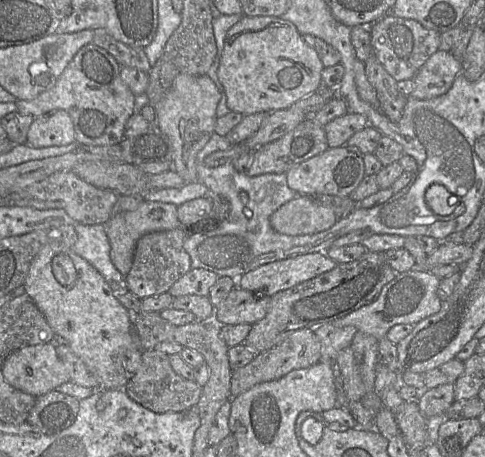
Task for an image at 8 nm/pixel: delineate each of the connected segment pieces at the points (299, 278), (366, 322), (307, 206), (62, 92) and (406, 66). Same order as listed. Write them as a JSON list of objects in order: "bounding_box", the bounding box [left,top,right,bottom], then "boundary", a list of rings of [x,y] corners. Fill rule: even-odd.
[{"bounding_box":[236,253,338,297],"boundary":[[[309,253],[263,264],[236,280],[236,287],[271,297],[277,292],[328,272],[338,263],[328,255]]]},{"bounding_box":[331,269,442,339],"boundary":[[[411,269],[399,273],[383,287],[379,296],[372,303],[331,324],[336,327],[353,326],[377,339],[384,338],[389,329],[397,324],[417,324],[439,312],[442,305],[442,301],[437,296],[439,283],[439,277],[428,271]]]},{"bounding_box":[270,194,338,235],"boundary":[[[297,194],[270,217],[270,224],[285,235],[315,234],[331,228],[338,216],[329,206],[314,197]]]},{"bounding_box":[16,43,135,146],"boundary":[[[93,43],[83,46],[68,63],[54,85],[30,100],[16,100],[17,111],[39,117],[54,110],[65,110],[71,117],[75,142],[108,146],[124,138],[124,127],[135,113],[135,95],[120,76],[121,65],[105,49]]]},{"bounding_box":[370,14,441,82],"boundary":[[[385,14],[382,18],[370,26],[370,31],[373,54],[397,82],[413,79],[425,62],[435,52],[439,51],[441,33],[435,30],[427,29],[419,22],[412,19],[400,18],[392,14]]]}]

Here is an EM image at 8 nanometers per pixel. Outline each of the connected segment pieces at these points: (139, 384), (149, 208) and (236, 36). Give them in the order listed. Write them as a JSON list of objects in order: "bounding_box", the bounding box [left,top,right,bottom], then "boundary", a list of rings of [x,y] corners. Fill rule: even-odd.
[{"bounding_box":[125,349,202,413],"boundary":[[[155,349],[142,351],[141,363],[130,376],[125,393],[135,402],[156,413],[184,412],[196,407],[202,394],[202,388],[195,380],[179,376],[172,368],[169,355]]]},{"bounding_box":[103,201,184,277],"boundary":[[[144,201],[133,210],[124,211],[110,217],[103,224],[111,247],[111,261],[124,277],[132,267],[136,244],[142,236],[151,232],[184,228],[178,219],[177,208],[178,206],[171,203]]]},{"bounding_box":[217,16,323,115],"boundary":[[[243,16],[226,34],[217,76],[224,88],[229,110],[248,115],[290,108],[322,86],[323,69],[317,52],[304,41],[302,34],[290,21],[281,17]]]}]

